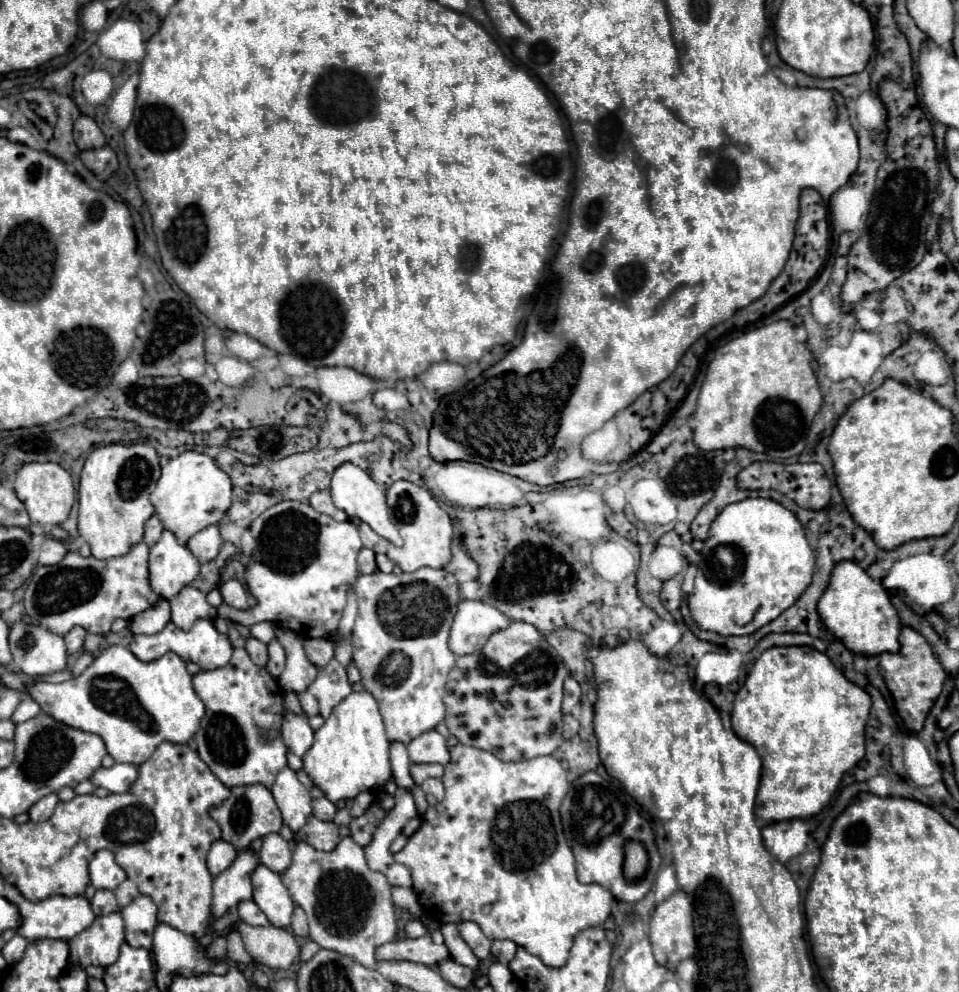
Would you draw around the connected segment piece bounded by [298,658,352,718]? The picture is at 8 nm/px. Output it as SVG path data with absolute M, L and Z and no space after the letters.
M332 658L324 668L320 668L316 680L298 694L298 700L308 718L316 714L328 718L332 708L340 704L350 692L352 686L348 682L346 668L340 666L336 658Z

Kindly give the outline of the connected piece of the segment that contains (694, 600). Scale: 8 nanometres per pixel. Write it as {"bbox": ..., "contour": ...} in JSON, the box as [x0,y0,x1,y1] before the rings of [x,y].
{"bbox":[688,498,815,636],"contour":[[[766,498],[728,504],[712,522],[702,558],[706,574],[694,580],[694,592],[688,598],[690,616],[698,628],[722,636],[752,634],[776,620],[808,588],[815,569],[815,556],[798,518]]]}

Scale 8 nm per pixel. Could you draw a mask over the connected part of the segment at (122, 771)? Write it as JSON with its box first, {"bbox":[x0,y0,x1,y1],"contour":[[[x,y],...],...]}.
{"bbox":[90,764,138,792],"contour":[[[114,764],[110,768],[100,766],[90,778],[94,786],[102,786],[108,792],[126,792],[136,780],[138,770],[134,764]]]}

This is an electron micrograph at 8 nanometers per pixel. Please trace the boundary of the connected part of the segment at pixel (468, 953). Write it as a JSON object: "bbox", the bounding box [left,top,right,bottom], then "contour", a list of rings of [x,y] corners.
{"bbox":[440,924,478,970],"contour":[[[444,924],[440,928],[440,932],[444,936],[444,942],[446,942],[446,948],[448,948],[452,960],[456,960],[462,966],[468,966],[468,968],[476,970],[478,960],[476,960],[476,956],[472,956],[472,948],[468,948],[468,944],[464,944],[464,940],[460,940],[456,924]]]}

